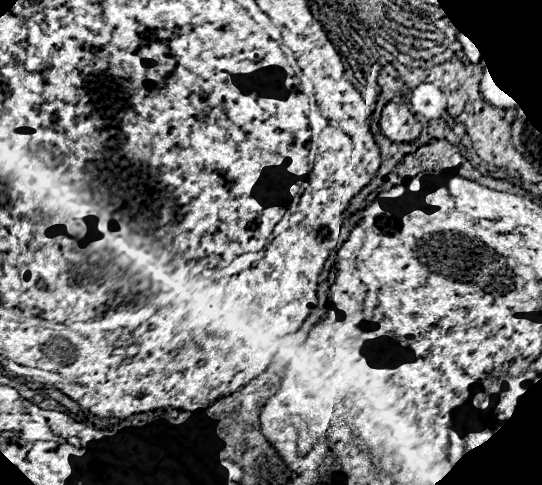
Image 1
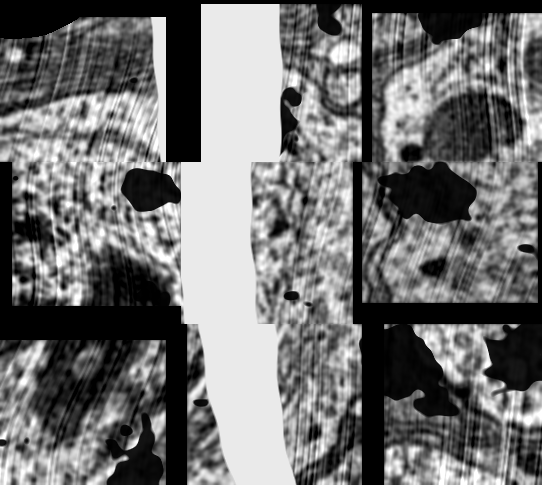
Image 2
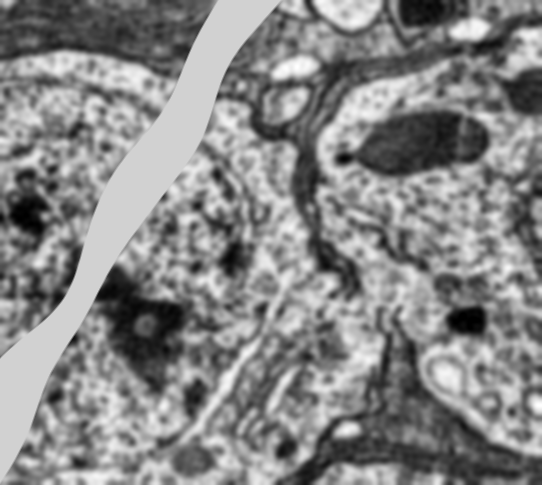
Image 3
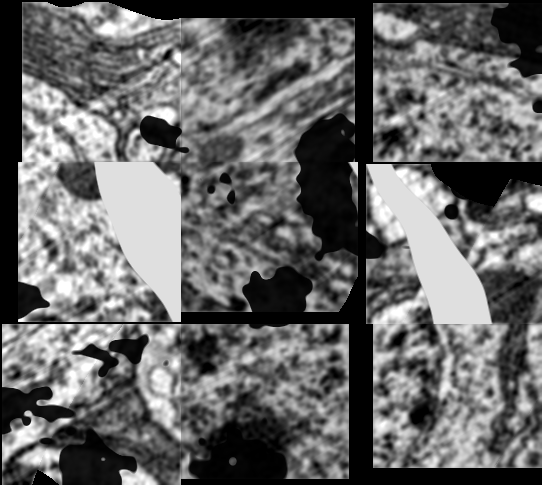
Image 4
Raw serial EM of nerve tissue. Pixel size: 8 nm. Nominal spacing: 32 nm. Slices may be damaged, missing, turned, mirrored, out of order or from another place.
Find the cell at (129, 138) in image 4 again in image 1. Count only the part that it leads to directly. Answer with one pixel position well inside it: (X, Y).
(395, 121)

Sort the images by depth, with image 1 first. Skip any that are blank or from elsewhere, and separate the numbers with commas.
1, 2, 3, 4

